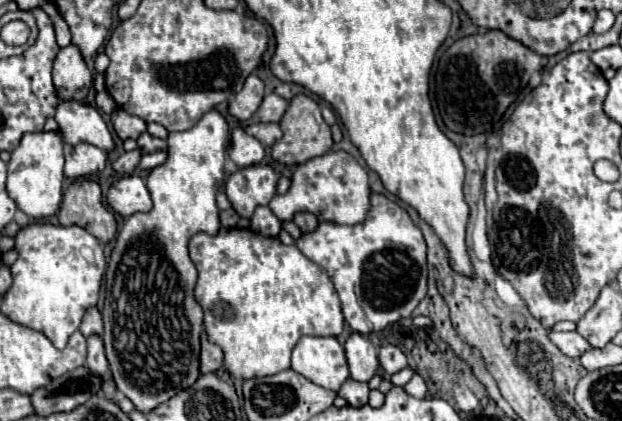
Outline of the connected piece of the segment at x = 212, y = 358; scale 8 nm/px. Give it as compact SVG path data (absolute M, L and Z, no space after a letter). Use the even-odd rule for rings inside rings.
M201 333L201 373L213 373L223 369L223 351L207 339L207 333Z

